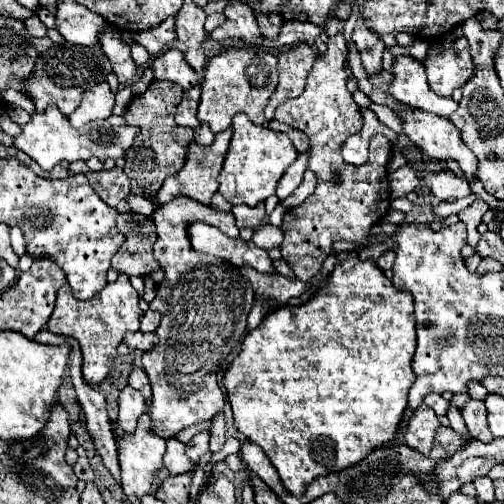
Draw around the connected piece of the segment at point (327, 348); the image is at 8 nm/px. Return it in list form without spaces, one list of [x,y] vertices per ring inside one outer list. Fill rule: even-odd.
[[[343,251],[337,255],[337,259],[339,261],[331,273],[329,283],[319,293],[315,293],[307,303],[297,305],[297,307],[285,307],[283,305],[283,307],[271,311],[269,315],[265,315],[261,325],[247,333],[247,337],[241,345],[241,353],[233,359],[233,363],[227,367],[225,377],[223,377],[223,385],[227,389],[227,397],[229,397],[229,403],[233,407],[233,417],[235,417],[237,429],[249,441],[257,443],[265,451],[265,455],[269,457],[269,461],[277,469],[281,483],[295,497],[303,497],[307,485],[313,479],[317,479],[319,475],[329,475],[329,473],[353,467],[357,461],[361,461],[373,449],[393,441],[395,435],[399,433],[403,413],[407,409],[407,393],[409,393],[411,385],[415,383],[415,375],[413,375],[413,367],[411,367],[411,359],[415,355],[413,295],[409,295],[409,291],[397,291],[393,287],[393,283],[383,275],[383,271],[377,267],[377,263],[361,261],[355,251]]]

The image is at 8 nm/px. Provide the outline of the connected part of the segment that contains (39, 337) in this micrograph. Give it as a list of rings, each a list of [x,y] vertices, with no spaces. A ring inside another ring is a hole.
[[[41,330],[35,337],[33,337],[33,341],[37,341],[37,343],[48,344],[48,345],[56,345],[58,343],[66,343],[71,348],[71,357],[70,357],[70,376],[72,380],[73,387],[75,387],[75,391],[77,391],[77,399],[79,399],[79,403],[81,403],[81,407],[83,407],[83,413],[85,413],[85,421],[87,421],[87,429],[89,429],[89,433],[91,433],[91,437],[93,437],[93,441],[95,441],[95,447],[97,447],[97,451],[101,453],[101,457],[103,457],[103,463],[105,463],[105,467],[111,471],[111,475],[113,475],[113,479],[117,481],[117,483],[121,483],[121,471],[119,471],[119,459],[117,459],[117,441],[115,441],[115,435],[113,435],[113,429],[109,427],[111,423],[109,423],[109,417],[107,417],[107,409],[105,409],[105,397],[103,397],[103,393],[99,393],[99,391],[95,391],[95,389],[91,389],[87,383],[85,383],[85,379],[82,376],[82,353],[80,349],[79,343],[75,341],[75,339],[71,339],[71,337],[59,337],[59,335],[53,335],[53,333],[48,330]]]

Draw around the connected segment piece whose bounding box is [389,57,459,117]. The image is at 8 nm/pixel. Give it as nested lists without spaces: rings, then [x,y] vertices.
[[[397,57],[393,61],[393,83],[389,85],[389,93],[405,105],[439,117],[451,117],[459,107],[453,97],[441,97],[429,87],[425,67],[413,57]]]

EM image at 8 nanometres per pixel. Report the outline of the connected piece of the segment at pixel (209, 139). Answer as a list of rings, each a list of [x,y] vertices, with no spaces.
[[[201,123],[201,125],[195,129],[195,143],[197,143],[197,145],[207,147],[207,145],[213,143],[213,139],[215,139],[215,135],[211,133],[211,129],[209,129],[207,123]]]

